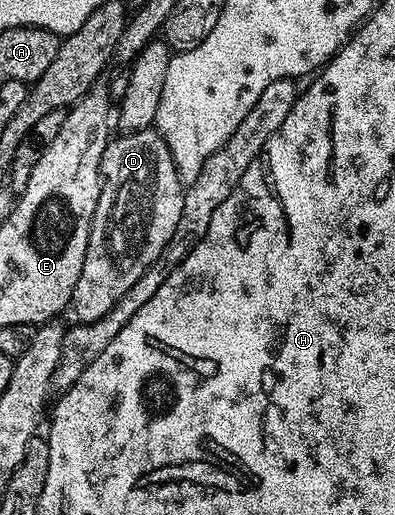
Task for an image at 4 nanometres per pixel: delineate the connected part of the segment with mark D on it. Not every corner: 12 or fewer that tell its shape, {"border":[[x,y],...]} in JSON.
{"border":[[154,127],[108,139],[75,320],[165,250],[185,185]]}

